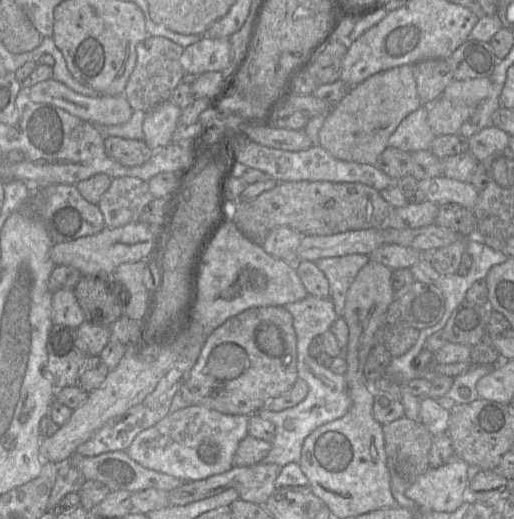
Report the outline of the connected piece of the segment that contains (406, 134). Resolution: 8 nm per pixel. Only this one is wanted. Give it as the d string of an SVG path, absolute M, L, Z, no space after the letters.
M422 104L416 111L407 115L388 139L388 147L407 152L430 150L436 137L427 122L428 105Z

